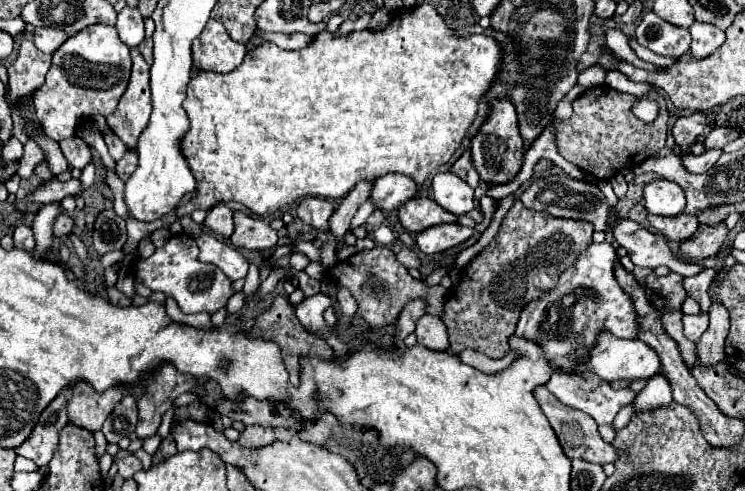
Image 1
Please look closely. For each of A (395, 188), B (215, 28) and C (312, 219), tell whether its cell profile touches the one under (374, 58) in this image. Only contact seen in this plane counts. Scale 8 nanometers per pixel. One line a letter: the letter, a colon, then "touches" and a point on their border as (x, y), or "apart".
A: touches (398, 173)
B: touches (227, 71)
C: touches (316, 196)

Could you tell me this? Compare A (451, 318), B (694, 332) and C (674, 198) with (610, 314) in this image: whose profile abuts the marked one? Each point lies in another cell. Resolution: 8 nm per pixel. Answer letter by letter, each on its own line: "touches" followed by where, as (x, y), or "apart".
A: touches (553, 287)
B: apart
C: apart

